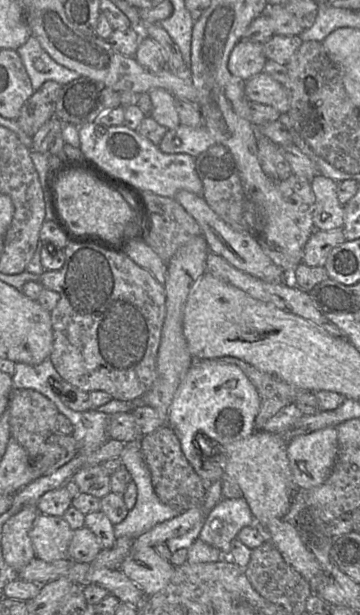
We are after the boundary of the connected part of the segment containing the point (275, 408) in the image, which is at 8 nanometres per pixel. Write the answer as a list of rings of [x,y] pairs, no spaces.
[[[224,356],[219,360],[239,366],[256,387],[260,397],[260,409],[255,419],[256,430],[262,430],[268,419],[285,406],[292,404],[299,392],[307,392],[236,357]]]

